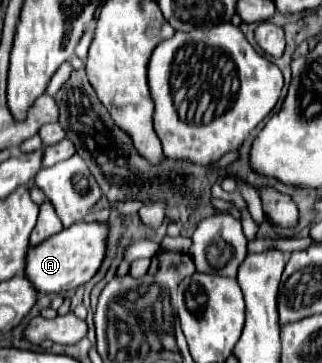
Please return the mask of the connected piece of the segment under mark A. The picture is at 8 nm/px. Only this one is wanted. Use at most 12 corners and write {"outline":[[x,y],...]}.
{"outline":[[77,222],[27,254],[43,294],[87,284],[107,254],[109,222]]}

